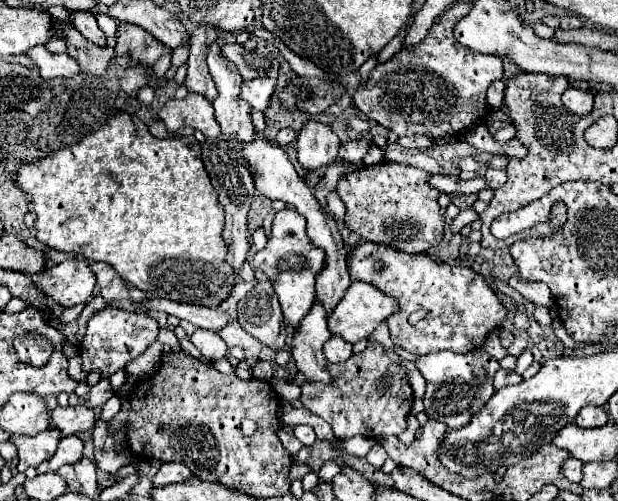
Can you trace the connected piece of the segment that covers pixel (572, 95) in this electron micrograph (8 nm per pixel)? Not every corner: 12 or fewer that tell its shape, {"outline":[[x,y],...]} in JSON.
{"outline":[[572,85],[562,103],[576,115],[592,111],[594,95]]}

